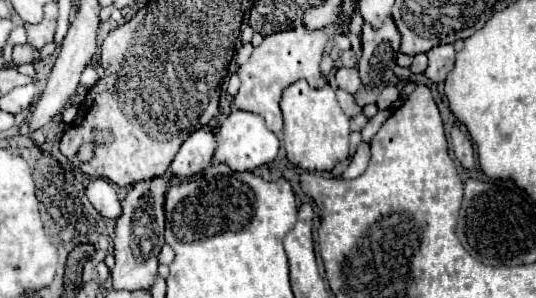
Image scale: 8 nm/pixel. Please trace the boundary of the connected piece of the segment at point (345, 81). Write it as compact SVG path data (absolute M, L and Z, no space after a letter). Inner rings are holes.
M340 67L336 71L336 85L346 91L346 93L356 93L356 89L360 89L360 75L358 75L358 69L346 69L346 67Z

